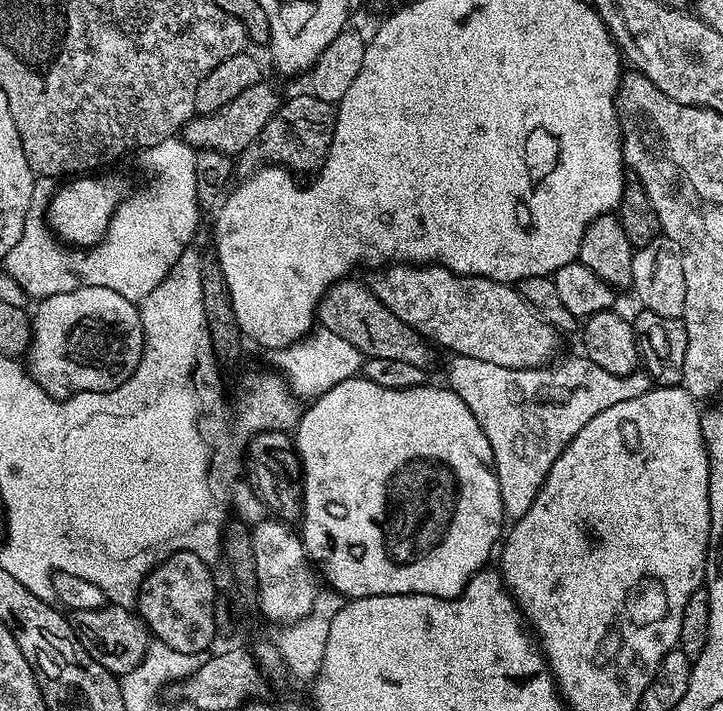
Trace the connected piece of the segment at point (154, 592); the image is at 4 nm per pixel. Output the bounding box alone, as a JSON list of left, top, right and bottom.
[134,552,218,658]

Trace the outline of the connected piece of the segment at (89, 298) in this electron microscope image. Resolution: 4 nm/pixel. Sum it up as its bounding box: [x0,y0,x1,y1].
[26,286,144,398]

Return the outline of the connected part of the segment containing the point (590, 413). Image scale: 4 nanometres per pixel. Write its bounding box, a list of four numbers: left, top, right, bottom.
[446,354,654,522]

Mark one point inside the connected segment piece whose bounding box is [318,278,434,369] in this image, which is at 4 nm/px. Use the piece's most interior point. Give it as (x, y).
(351, 310)

